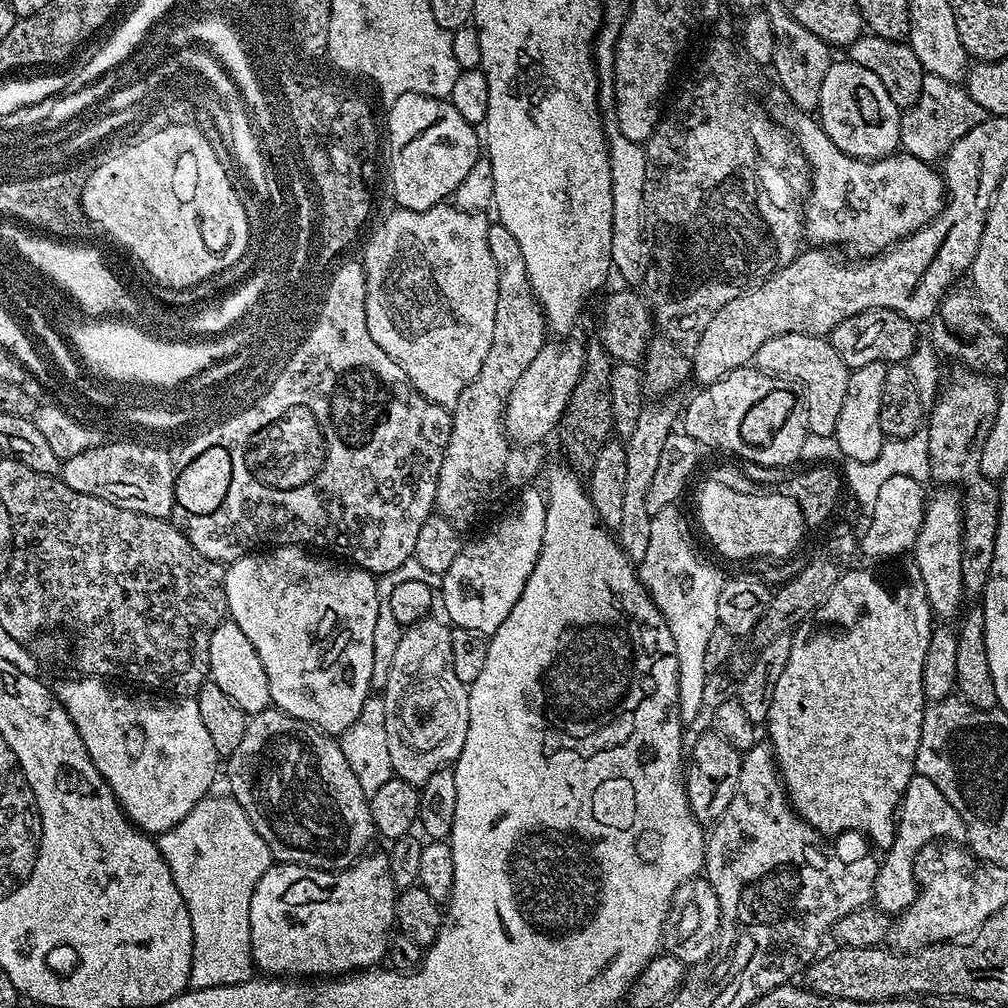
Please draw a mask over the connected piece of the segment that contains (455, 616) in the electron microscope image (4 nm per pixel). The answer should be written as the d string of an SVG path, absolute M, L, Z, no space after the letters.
M536 486L519 489L520 501L512 512L496 520L477 540L461 547L458 558L450 562L450 570L442 573L438 596L444 599L444 612L457 628L491 634L506 622L506 614L514 610L514 602L522 594L536 565L544 529L546 496Z

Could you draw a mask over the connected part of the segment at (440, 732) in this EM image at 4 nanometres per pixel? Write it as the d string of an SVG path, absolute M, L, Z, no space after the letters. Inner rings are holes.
M424 617L401 633L390 664L386 686L380 696L384 704L386 744L395 779L405 780L417 786L424 784L426 778L434 774L434 770L447 768L460 757L469 725L468 689L454 672L450 651L451 627L433 618Z

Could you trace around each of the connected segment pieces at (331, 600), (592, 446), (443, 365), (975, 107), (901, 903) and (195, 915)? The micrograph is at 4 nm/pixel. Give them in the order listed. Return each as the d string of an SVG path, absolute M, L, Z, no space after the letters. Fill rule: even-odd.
M276 546L233 560L224 570L228 616L250 638L258 658L262 658L272 704L329 734L347 731L370 696L374 622L378 622L378 606L382 602L373 573L355 566L336 568L335 562L300 546Z
M598 342L589 343L584 349L584 361L582 362L582 372L578 374L578 382L570 394L570 402L566 402L566 410L558 425L558 437L560 444L564 447L564 456L567 467L575 470L577 473L587 473L592 467L592 459L596 457L596 451L605 440L613 435L613 426L611 420L611 372L614 367L614 361L604 347Z
M445 202L435 204L430 210L415 212L399 206L393 207L393 212L384 216L384 221L373 230L364 244L364 256L362 263L366 274L366 286L364 294L364 317L366 326L370 330L370 338L402 371L406 374L409 384L416 391L423 394L432 404L441 406L455 406L462 390L482 370L482 362L486 362L486 350L490 350L490 338L494 338L494 310L498 310L498 270L494 266L494 260L490 258L488 249L488 225L487 215L479 212L464 212L461 208Z
M925 73L921 93L914 106L901 113L899 122L900 148L920 160L936 162L943 159L954 142L987 119L987 112L970 98L965 87L951 80Z
M914 774L907 784L907 788L904 791L904 796L897 811L895 840L885 851L885 854L883 855L885 856L884 862L882 860L877 867L874 890L874 902L877 908L881 912L885 912L891 916L899 915L907 909L913 904L918 891L916 875L913 874L913 864L916 861L917 854L919 854L926 845L931 844L934 841L960 842L965 838L965 823L962 822L961 815L954 809L954 806L943 797L942 790L940 790L938 786L935 786L934 782L930 781L930 779L925 776Z
M209 794L170 830L155 837L158 850L170 866L174 886L190 910L194 934L189 985L213 988L241 984L253 975L250 942L250 898L258 878L272 867L272 851L246 818L242 806L227 795Z

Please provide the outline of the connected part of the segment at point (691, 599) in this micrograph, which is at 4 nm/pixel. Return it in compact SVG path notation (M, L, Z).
M663 508L652 516L650 542L646 554L638 561L638 575L674 637L674 650L678 654L678 716L687 722L698 714L698 706L702 706L702 686L706 686L710 671L708 647L712 635L718 632L718 594L722 594L726 576L696 553L678 509Z

